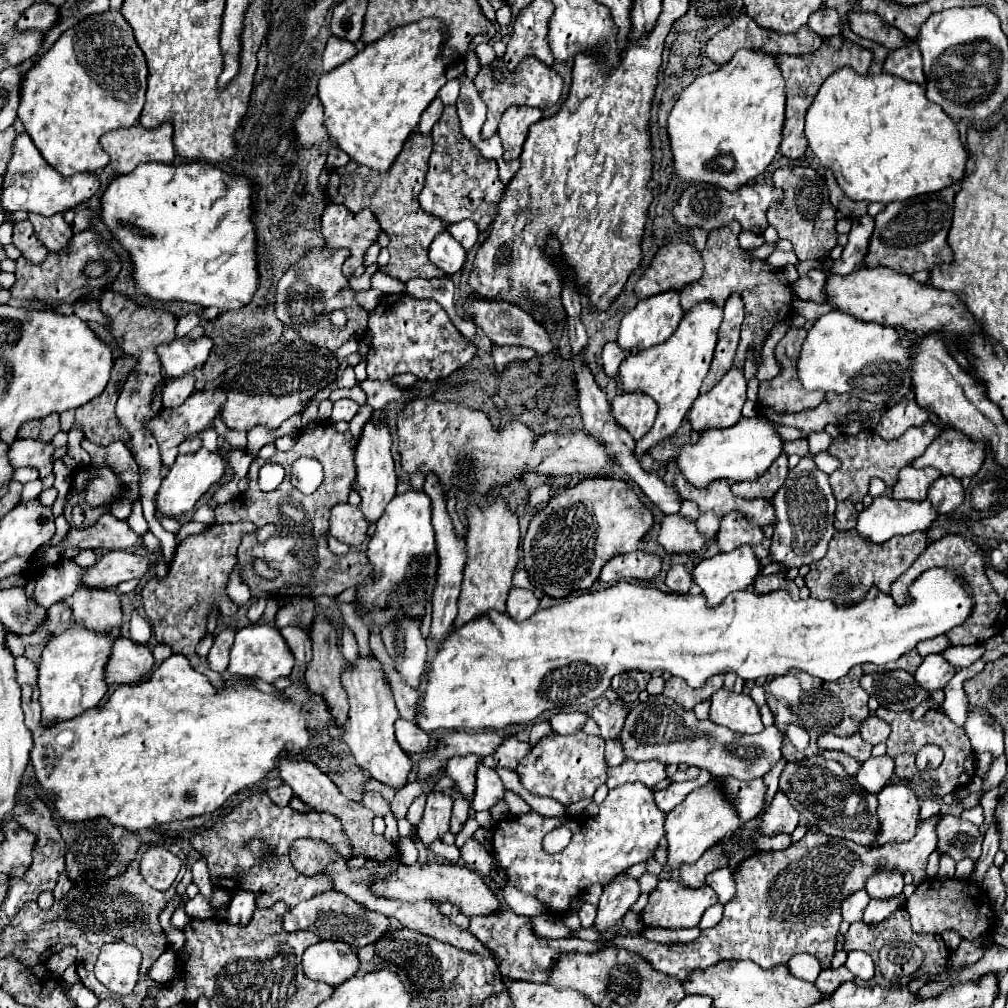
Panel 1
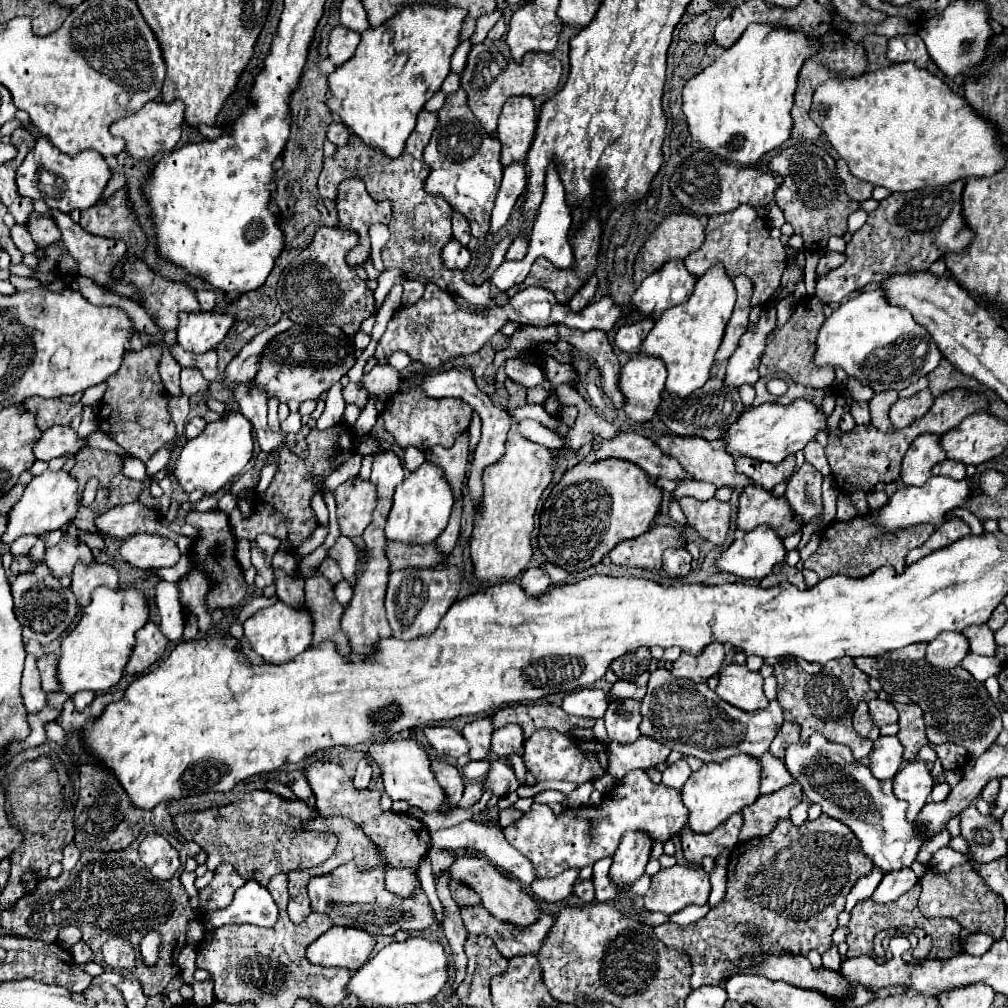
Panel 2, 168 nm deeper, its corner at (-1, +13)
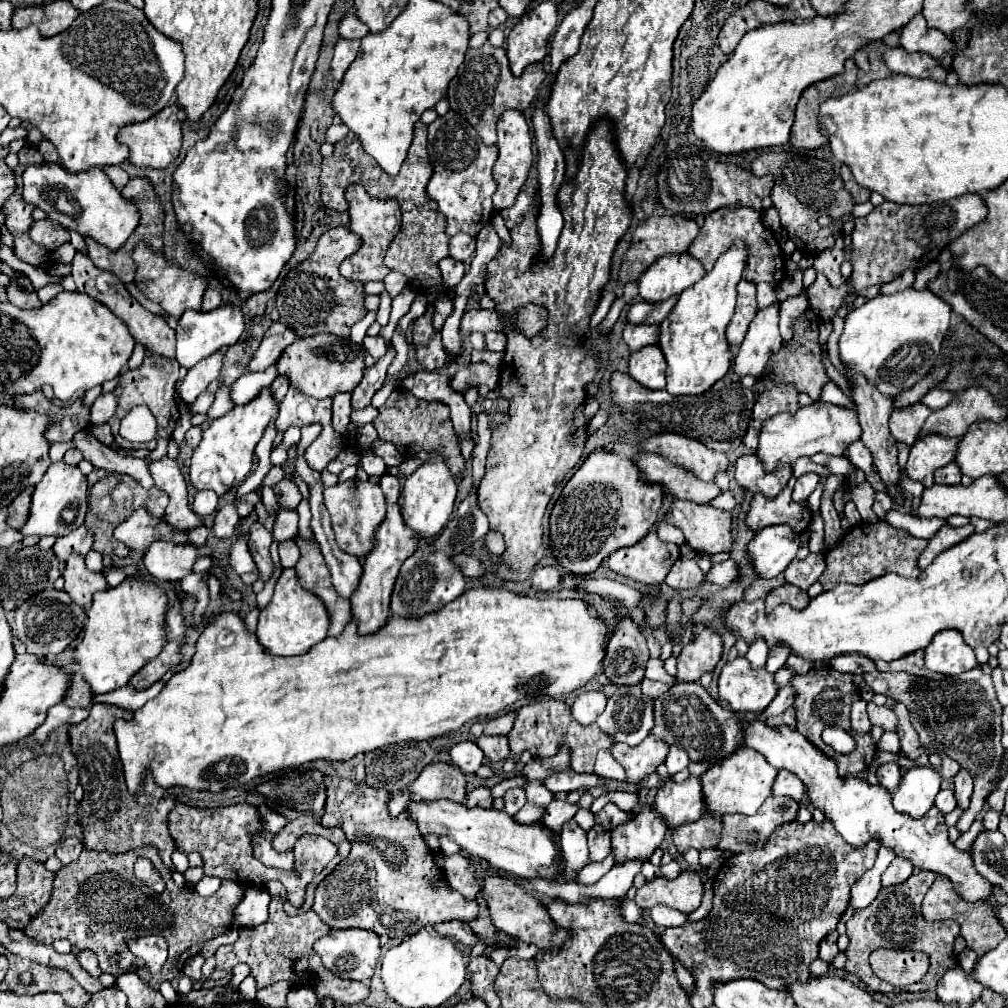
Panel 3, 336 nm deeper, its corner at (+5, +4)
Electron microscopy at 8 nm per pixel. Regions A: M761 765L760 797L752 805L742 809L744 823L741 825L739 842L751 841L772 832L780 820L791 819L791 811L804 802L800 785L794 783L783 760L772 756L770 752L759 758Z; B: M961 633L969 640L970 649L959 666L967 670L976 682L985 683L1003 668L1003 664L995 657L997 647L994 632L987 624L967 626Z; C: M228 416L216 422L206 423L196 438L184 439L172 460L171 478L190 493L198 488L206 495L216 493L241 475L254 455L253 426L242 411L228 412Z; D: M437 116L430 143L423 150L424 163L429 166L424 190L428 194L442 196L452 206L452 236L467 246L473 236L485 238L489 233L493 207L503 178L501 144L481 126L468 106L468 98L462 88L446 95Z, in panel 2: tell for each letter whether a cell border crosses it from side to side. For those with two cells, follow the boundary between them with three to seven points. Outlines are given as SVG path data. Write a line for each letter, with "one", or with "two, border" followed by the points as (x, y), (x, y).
A: two, border (793, 783), (787, 783), (780, 789), (760, 795)
B: two, border (969, 650), (971, 649), (981, 655), (991, 655), (994, 657)
C: one
D: two, border (453, 210), (456, 209), (468, 220), (469, 231), (472, 236)

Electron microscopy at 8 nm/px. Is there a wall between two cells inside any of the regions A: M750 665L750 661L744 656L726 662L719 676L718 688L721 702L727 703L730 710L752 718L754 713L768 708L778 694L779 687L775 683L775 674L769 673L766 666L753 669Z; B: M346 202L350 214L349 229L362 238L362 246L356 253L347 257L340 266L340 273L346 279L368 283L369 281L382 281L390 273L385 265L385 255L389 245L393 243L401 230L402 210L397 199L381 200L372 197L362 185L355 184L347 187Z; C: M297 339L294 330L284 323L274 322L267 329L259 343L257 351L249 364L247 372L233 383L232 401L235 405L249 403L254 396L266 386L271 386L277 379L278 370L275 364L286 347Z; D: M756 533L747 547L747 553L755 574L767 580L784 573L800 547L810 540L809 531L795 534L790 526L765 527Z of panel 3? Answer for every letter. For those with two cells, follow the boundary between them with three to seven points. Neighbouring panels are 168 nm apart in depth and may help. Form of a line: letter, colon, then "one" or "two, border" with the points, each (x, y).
A: one
B: one
C: two, border (274, 365), (270, 364), (264, 370), (247, 370)
D: one

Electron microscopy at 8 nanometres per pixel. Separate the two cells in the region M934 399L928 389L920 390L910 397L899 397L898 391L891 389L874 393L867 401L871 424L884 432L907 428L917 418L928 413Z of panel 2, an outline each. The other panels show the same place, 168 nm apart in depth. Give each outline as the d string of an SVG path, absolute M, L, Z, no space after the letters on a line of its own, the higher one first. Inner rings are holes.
M891 389L885 390L885 392L874 393L874 396L867 401L872 426L884 432L895 430L891 426L889 410L894 405L894 402L898 400L898 397L898 391Z
M928 389L920 390L910 397L898 397L890 407L889 419L894 429L904 429L917 418L924 417L933 405L933 394Z

